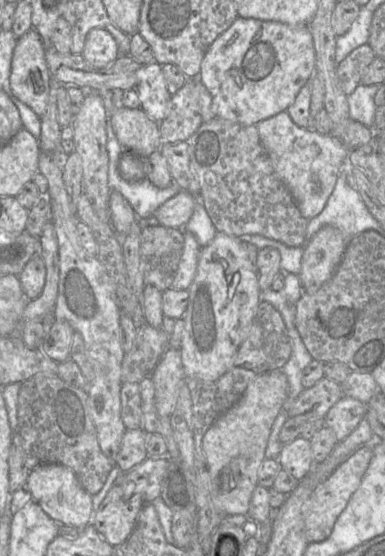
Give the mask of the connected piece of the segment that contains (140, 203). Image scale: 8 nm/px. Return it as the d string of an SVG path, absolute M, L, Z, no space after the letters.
M109 119L106 121L106 133L106 149L109 156L108 185L110 192L118 191L129 202L139 218L141 227L160 225L153 217L154 212L182 189L174 181L169 187L159 189L147 178L136 183L128 183L122 179L118 171L118 163L125 150L119 144Z

